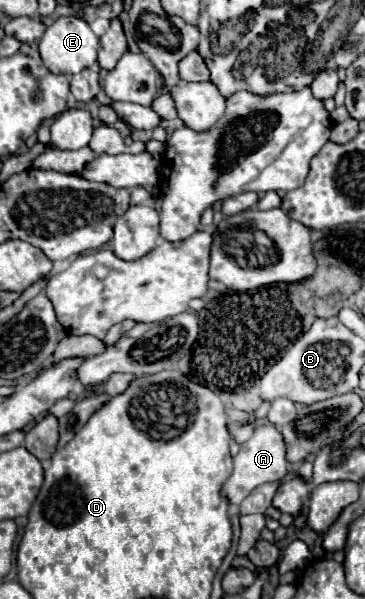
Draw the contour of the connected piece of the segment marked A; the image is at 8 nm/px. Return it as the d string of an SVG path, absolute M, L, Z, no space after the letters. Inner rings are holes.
M272 424L256 426L252 438L242 444L238 456L234 458L234 472L226 480L222 492L230 504L240 504L256 486L266 482L278 482L290 472L290 462L286 460L286 442L280 430Z

